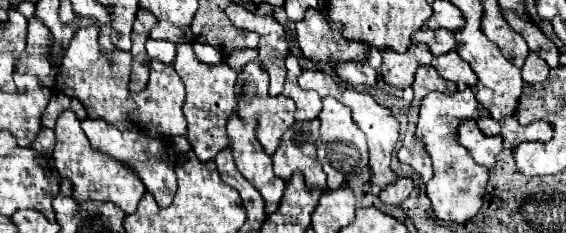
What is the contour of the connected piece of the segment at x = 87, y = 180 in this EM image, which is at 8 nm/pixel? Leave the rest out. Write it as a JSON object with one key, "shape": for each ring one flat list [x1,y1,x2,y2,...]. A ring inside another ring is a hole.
{"shape":[[66,110,60,114,56,128,54,128,54,134,56,134,56,146,52,152,54,162,56,162,60,176,72,180,76,200,80,200,80,202,86,202,86,200,112,202,118,208,122,208,126,214,136,212,138,202,146,194,144,184,130,168,126,168,120,162,112,162,110,156,100,156,100,152,96,152,90,146,88,138,84,136,84,130,80,128,80,120,72,110]]}

